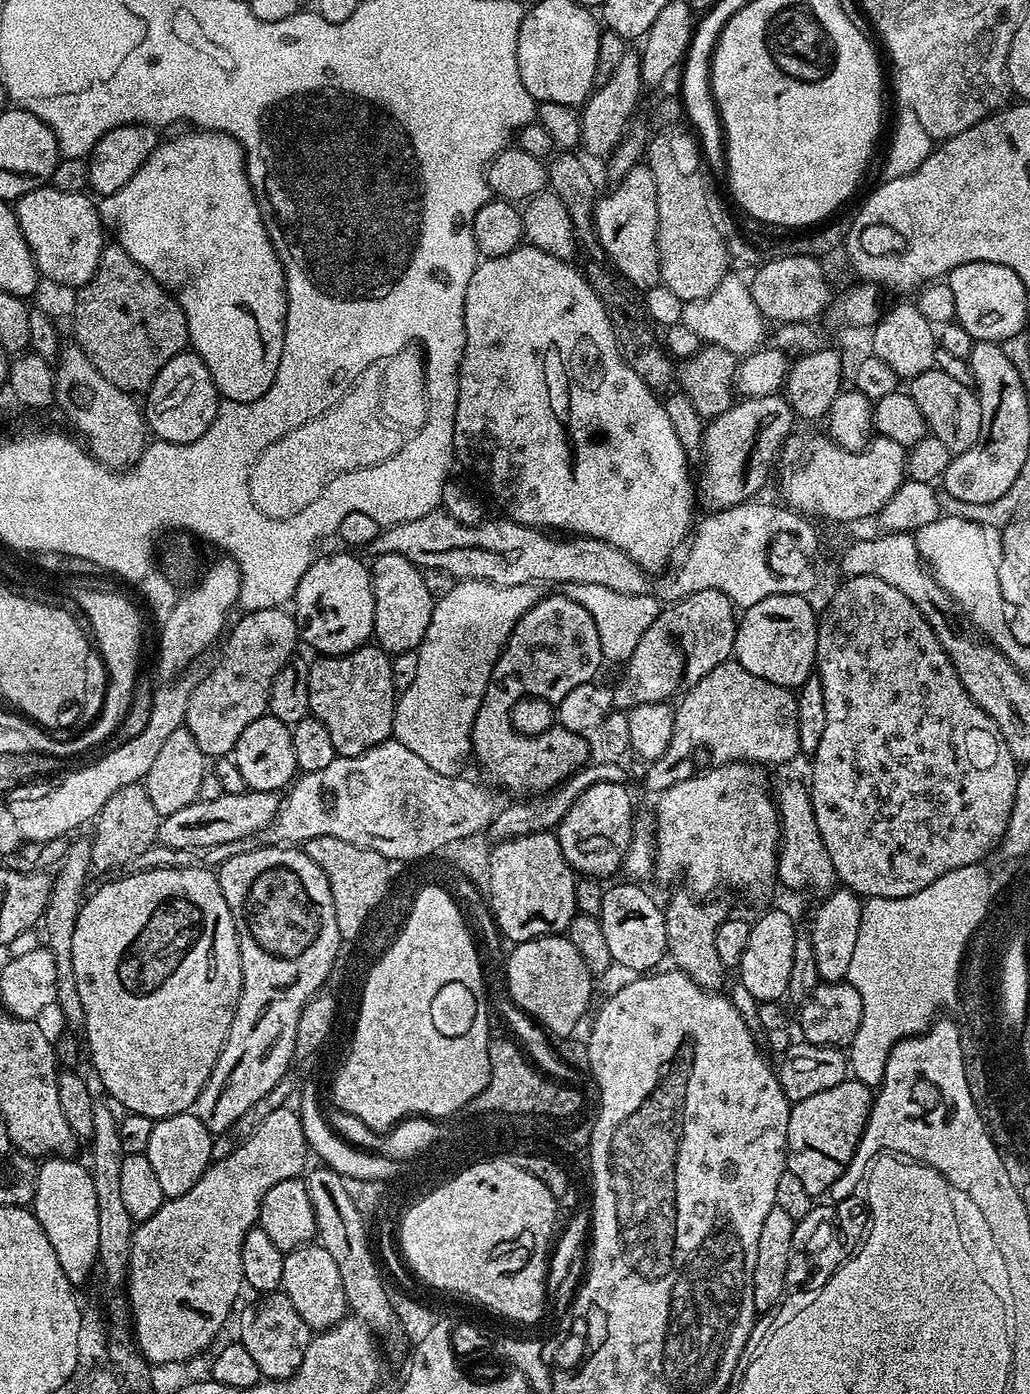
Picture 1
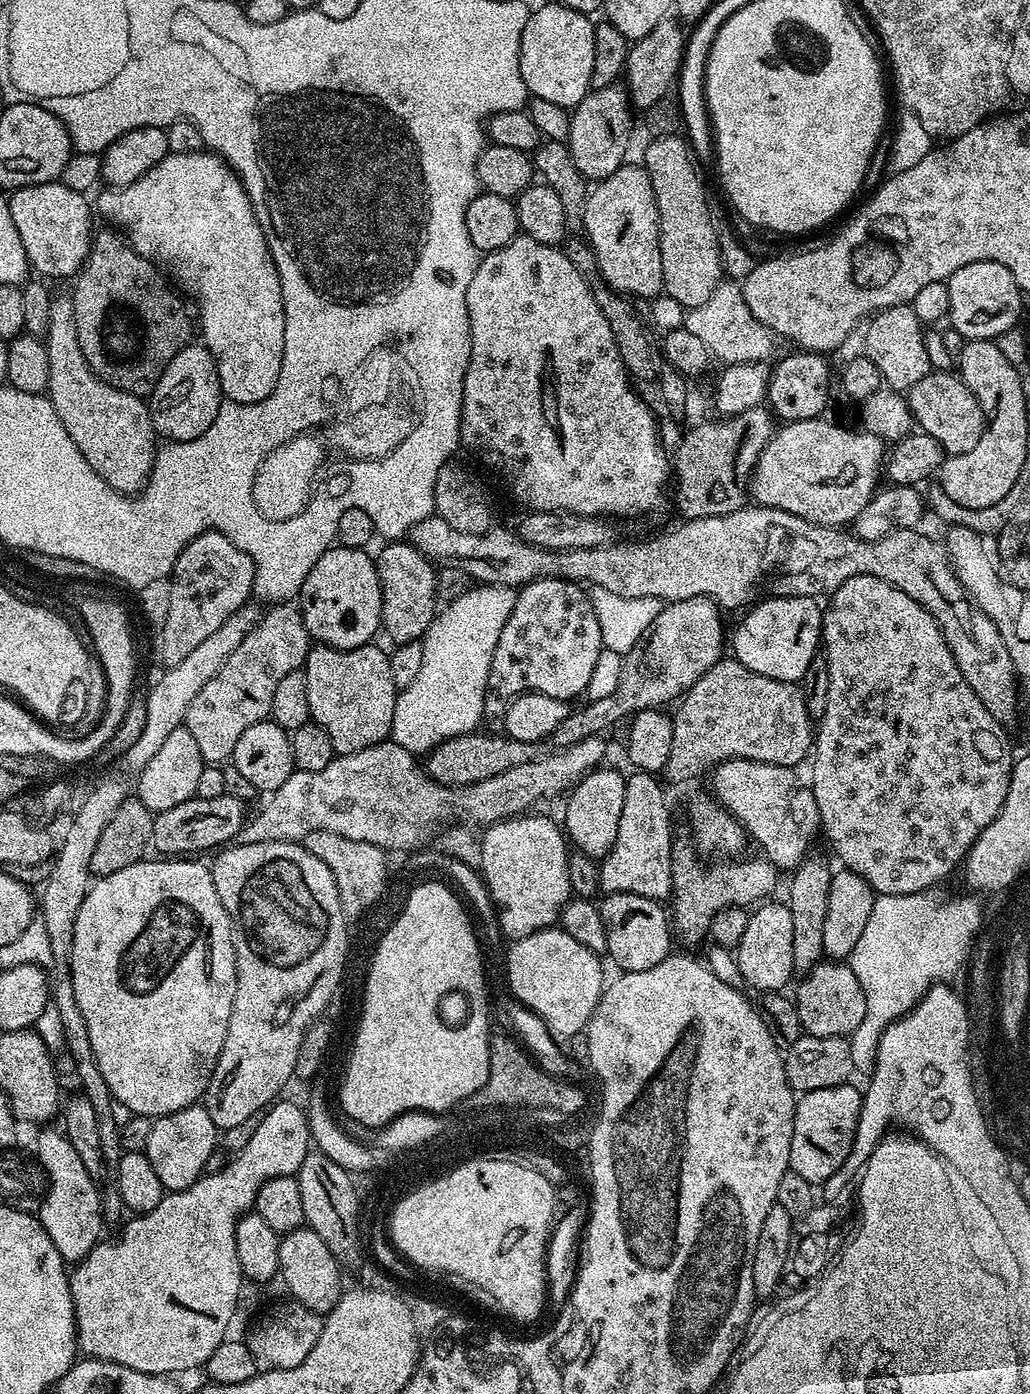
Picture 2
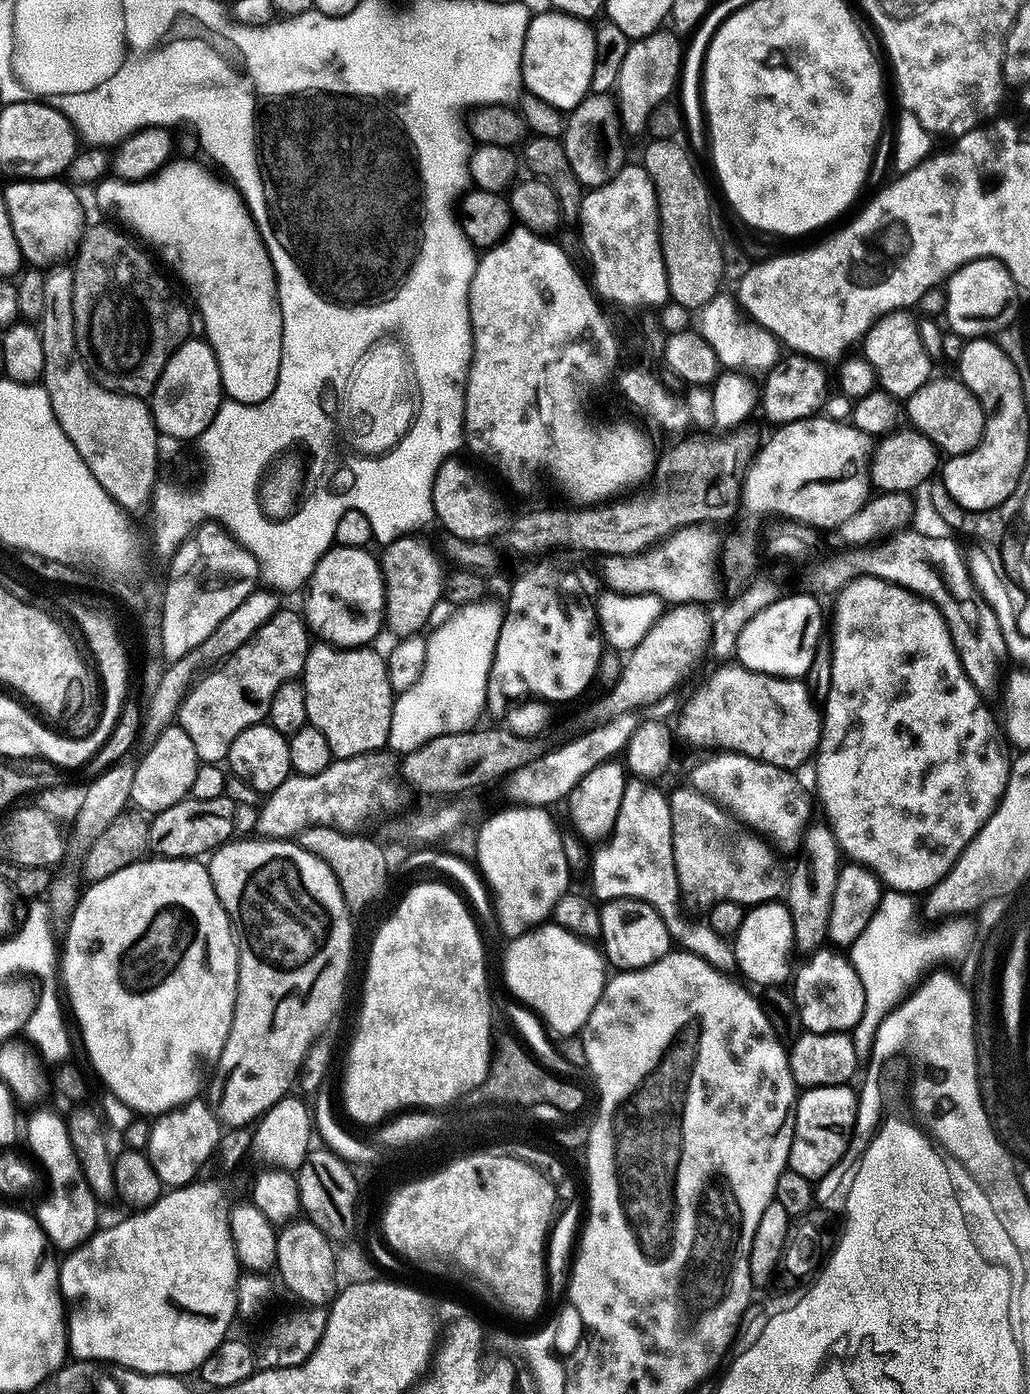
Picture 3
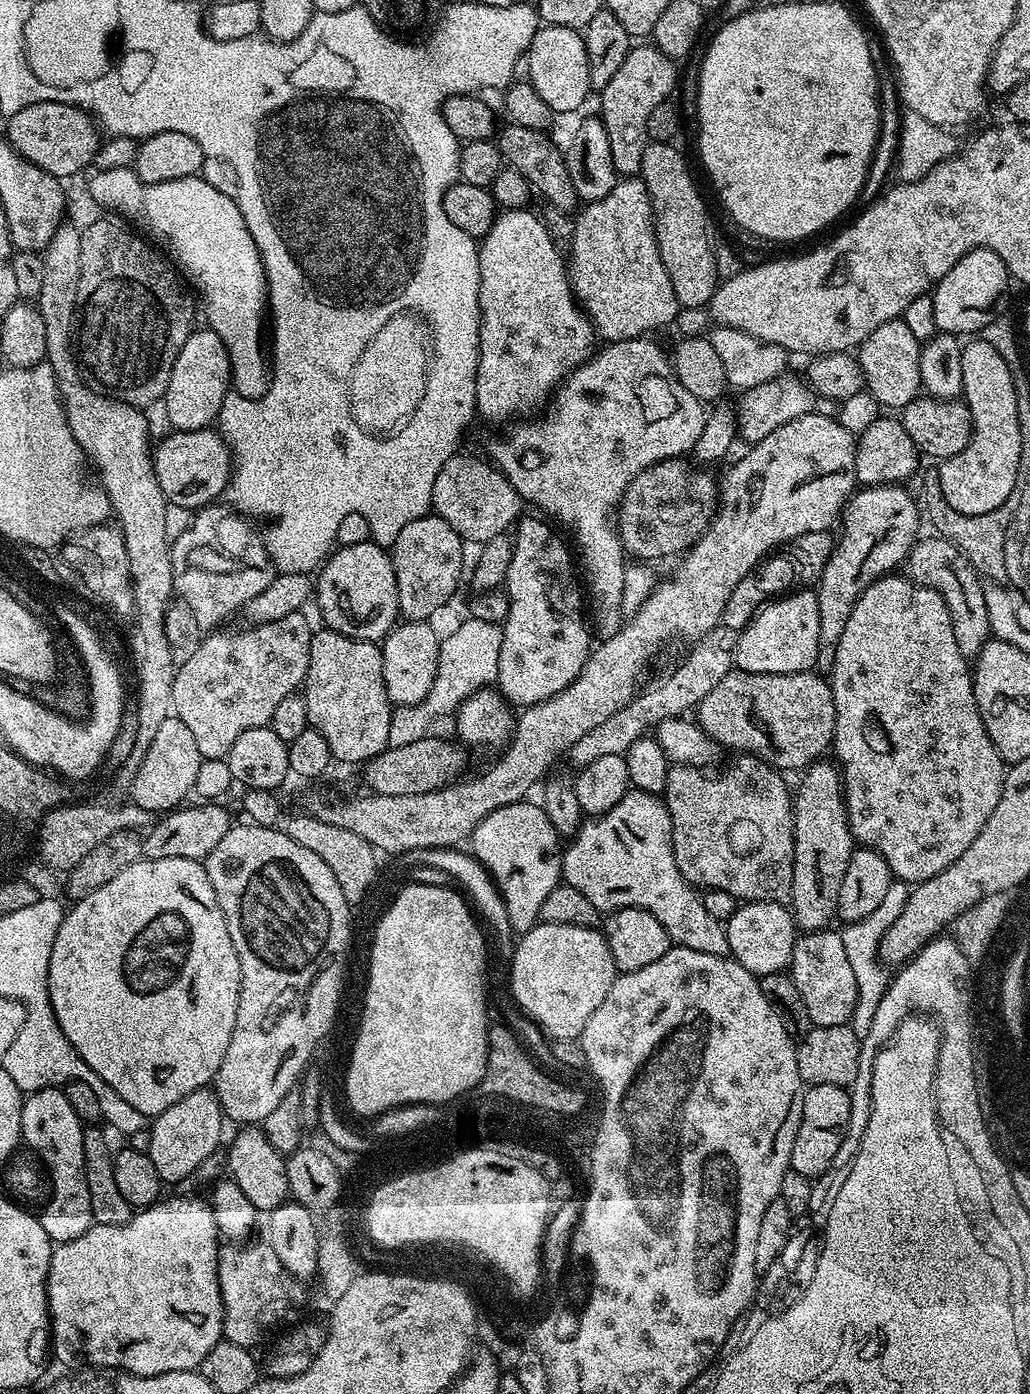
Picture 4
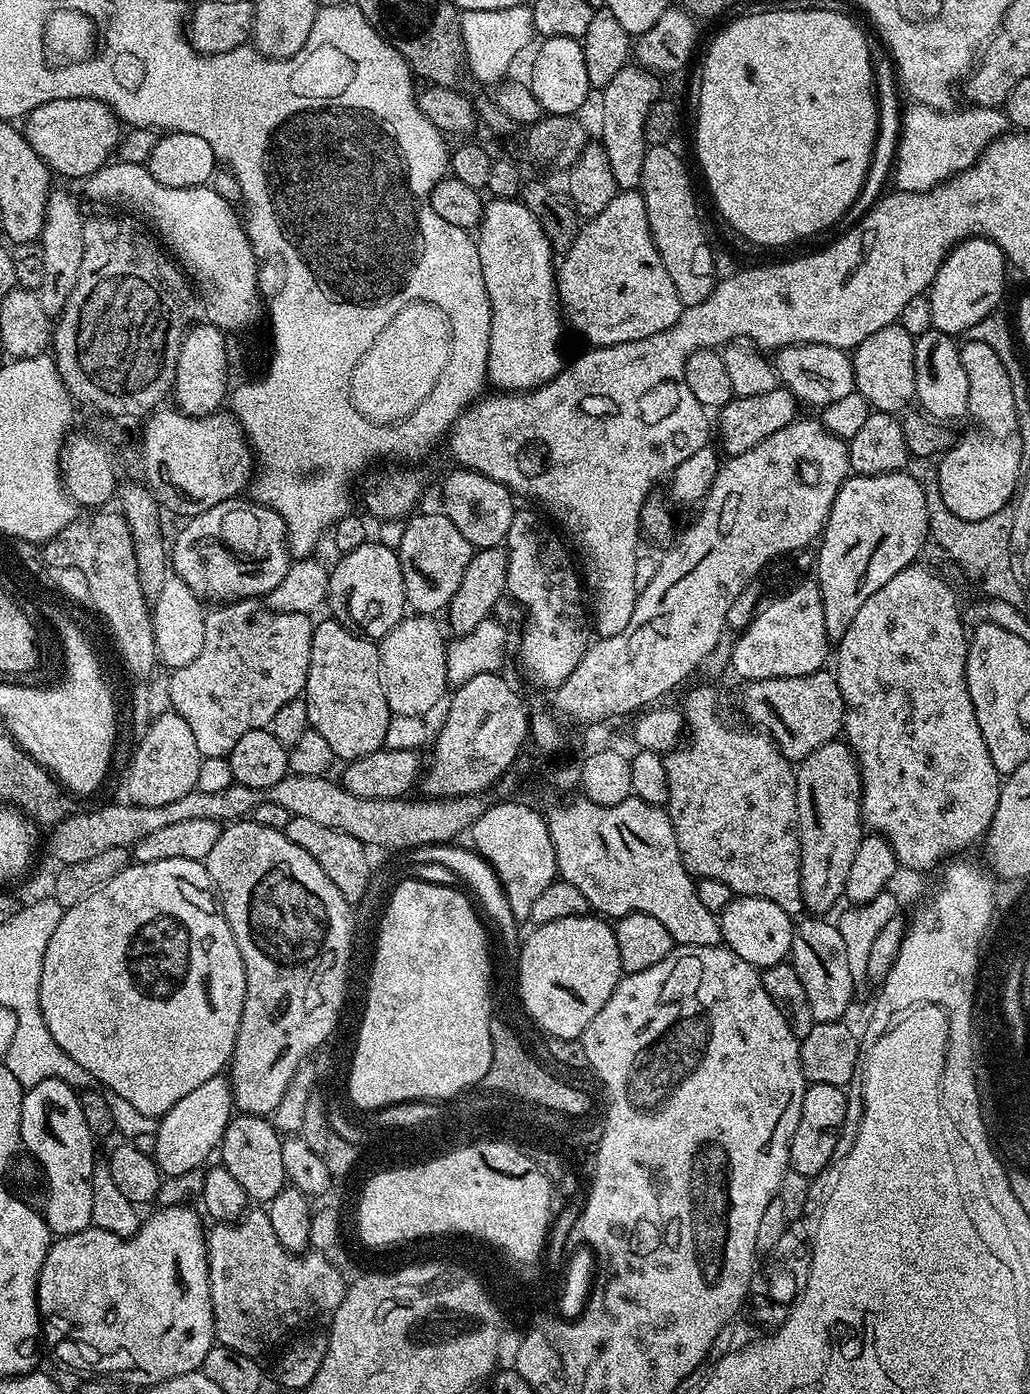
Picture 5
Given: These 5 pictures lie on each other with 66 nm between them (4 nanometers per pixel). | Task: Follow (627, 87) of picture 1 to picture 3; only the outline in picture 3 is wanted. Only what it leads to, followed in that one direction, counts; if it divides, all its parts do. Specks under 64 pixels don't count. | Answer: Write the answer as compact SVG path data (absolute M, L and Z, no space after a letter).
M591 93L579 105L571 109L562 137L565 152L576 178L588 190L609 182L626 162L624 157L624 132L616 101L609 93Z

